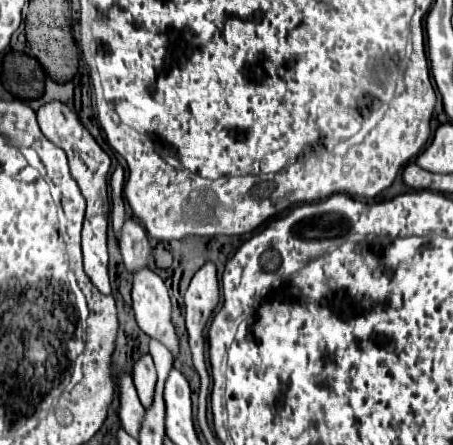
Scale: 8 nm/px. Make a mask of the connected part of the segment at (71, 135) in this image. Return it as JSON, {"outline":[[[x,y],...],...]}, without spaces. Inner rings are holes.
{"outline":[[[50,101],[42,105],[38,111],[38,125],[46,139],[50,139],[54,145],[64,149],[70,163],[70,173],[74,181],[78,183],[84,199],[86,199],[86,219],[82,227],[82,254],[83,268],[94,287],[110,295],[110,279],[108,279],[108,249],[106,249],[106,231],[108,231],[108,213],[110,213],[110,201],[108,201],[108,171],[112,165],[112,159],[102,147],[96,143],[96,139],[90,135],[90,131],[84,127],[76,111],[72,111],[62,101]]]}

